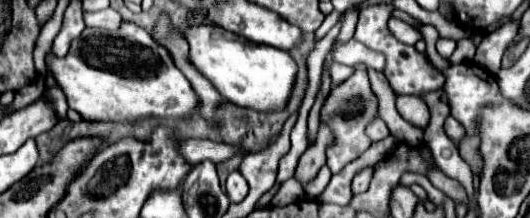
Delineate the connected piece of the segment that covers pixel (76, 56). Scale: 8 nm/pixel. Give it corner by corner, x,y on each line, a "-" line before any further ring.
122,21
116,31
108,29
84,29
80,37
70,43
70,51
66,57
56,57
52,53
46,55
48,71
56,79
56,85
64,91
68,107
76,109
84,119
136,119
142,115
168,115
168,117
184,117
196,107
196,93
184,73
172,63
170,53
158,45
148,31
138,27
132,21

